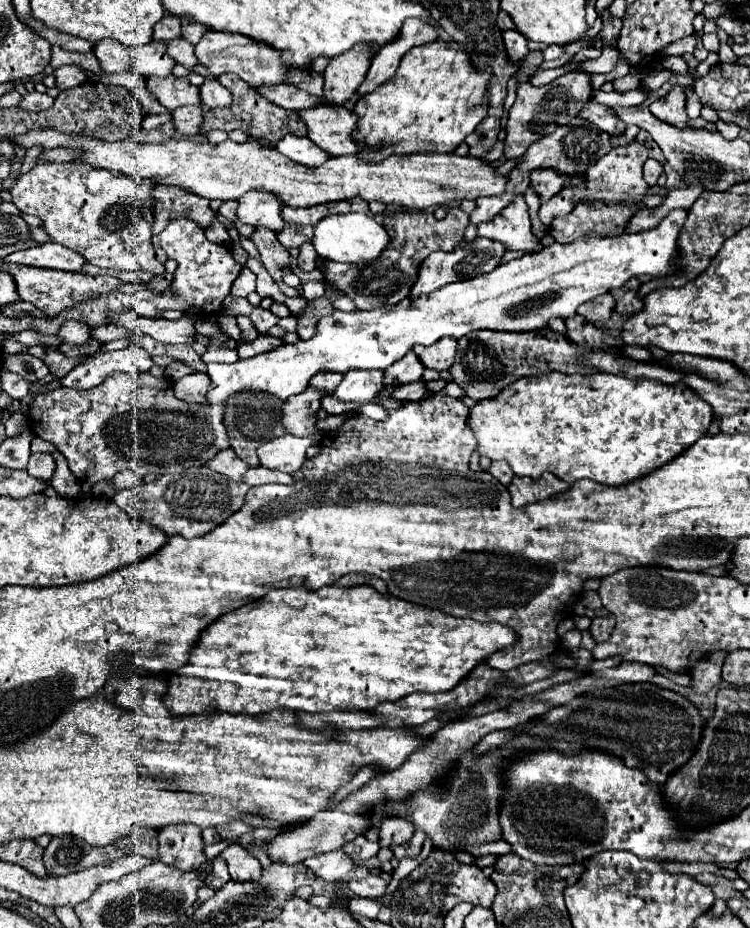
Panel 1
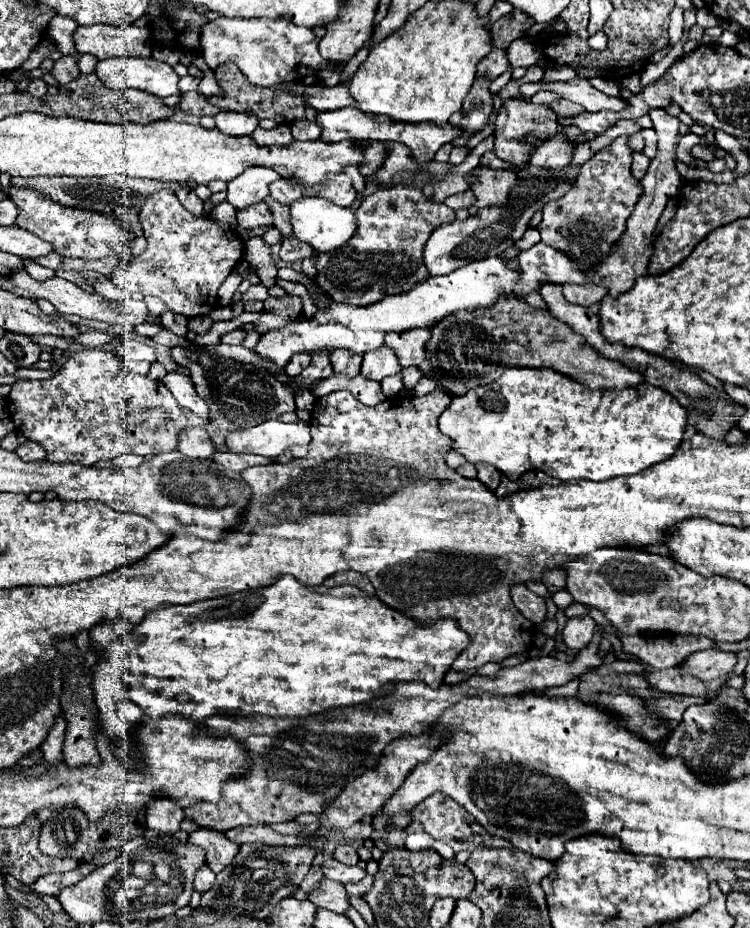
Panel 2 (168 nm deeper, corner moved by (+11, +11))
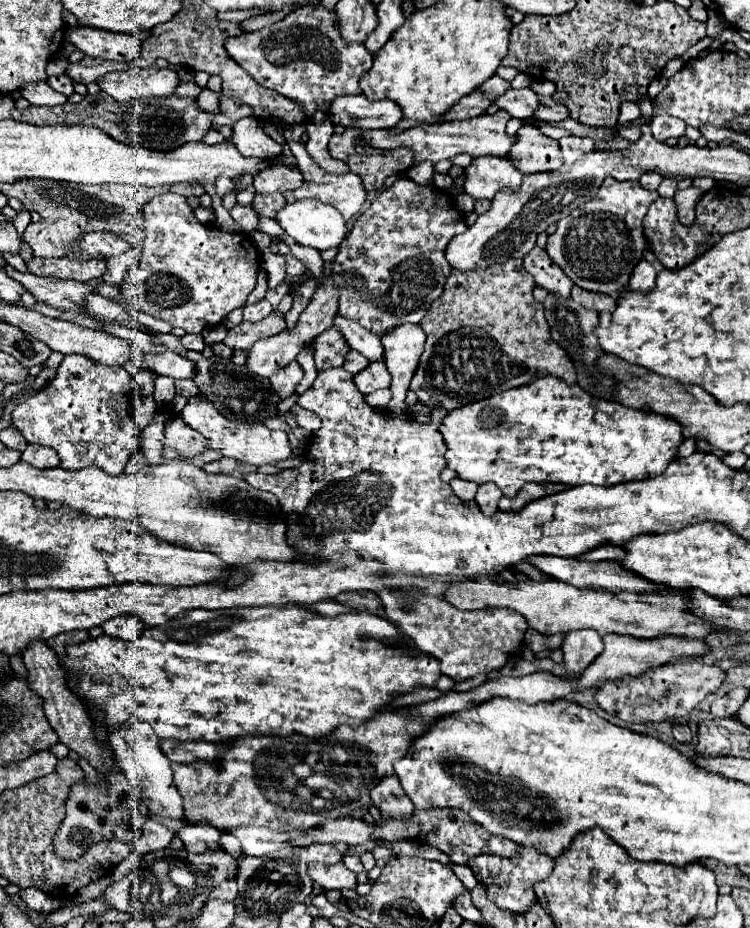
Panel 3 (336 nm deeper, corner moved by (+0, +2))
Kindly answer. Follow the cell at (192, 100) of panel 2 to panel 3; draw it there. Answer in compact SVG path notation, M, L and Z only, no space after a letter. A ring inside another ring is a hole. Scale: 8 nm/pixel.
M221 97L219 109L221 109L221 113L223 113L227 119L231 119L233 123L239 121L239 119L243 119L243 117L253 115L253 111L251 111L249 105L245 105L245 103L237 101L237 99L229 99L229 97Z

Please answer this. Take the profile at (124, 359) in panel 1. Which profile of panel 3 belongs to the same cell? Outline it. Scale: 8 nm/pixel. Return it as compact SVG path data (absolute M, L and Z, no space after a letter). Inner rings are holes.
M165 351L159 355L155 353L143 355L143 367L155 371L157 375L167 375L173 379L185 379L185 377L191 379L195 375L195 365L171 351Z

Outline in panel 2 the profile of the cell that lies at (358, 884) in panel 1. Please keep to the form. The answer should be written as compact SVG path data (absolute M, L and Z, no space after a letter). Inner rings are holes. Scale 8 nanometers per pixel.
M330 858L322 864L322 874L340 884L348 884L348 882L360 882L366 876L366 870L362 870L360 866L346 866L346 864Z

